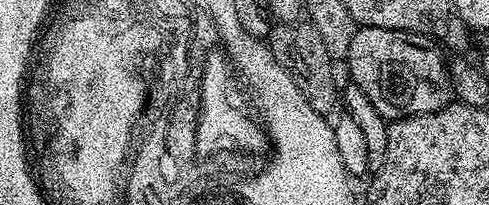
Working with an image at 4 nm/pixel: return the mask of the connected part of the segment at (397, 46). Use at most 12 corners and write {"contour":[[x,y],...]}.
{"contour":[[359,27],[345,66],[384,119],[452,102],[440,44]]}

